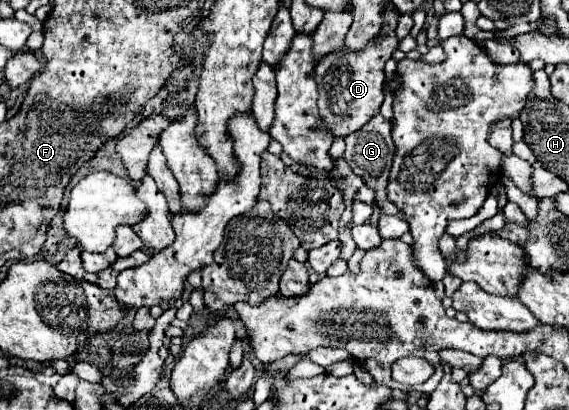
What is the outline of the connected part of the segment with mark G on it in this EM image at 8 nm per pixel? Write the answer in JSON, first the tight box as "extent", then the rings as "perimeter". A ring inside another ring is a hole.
{"extent":[344,113,400,215],"perimeter":[[[376,113],[362,129],[358,129],[356,133],[346,135],[346,151],[344,151],[344,159],[350,163],[352,171],[356,175],[360,175],[366,185],[370,185],[376,193],[376,205],[380,207],[382,213],[388,215],[400,215],[398,209],[394,209],[394,205],[390,205],[390,201],[386,201],[386,181],[388,181],[388,173],[390,173],[390,165],[392,165],[392,157],[394,157],[394,143],[390,137],[390,121],[384,119],[380,113]]]}

